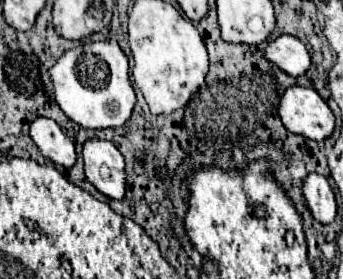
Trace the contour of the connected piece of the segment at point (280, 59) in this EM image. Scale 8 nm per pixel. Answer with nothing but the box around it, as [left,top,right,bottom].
[266,36,312,76]

